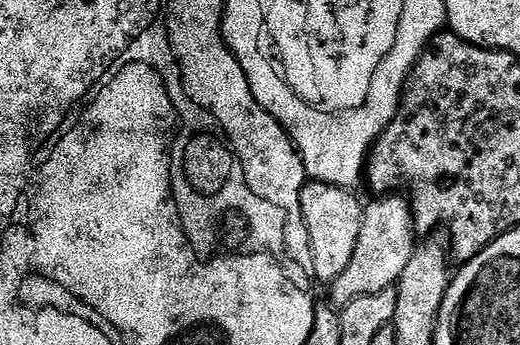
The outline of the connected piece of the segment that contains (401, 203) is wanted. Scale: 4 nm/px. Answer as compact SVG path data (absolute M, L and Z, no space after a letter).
M384 195L372 200L376 201L364 205L362 227L350 263L346 263L346 269L331 282L333 306L343 307L362 295L393 288L412 258L414 222L407 200L400 195Z

